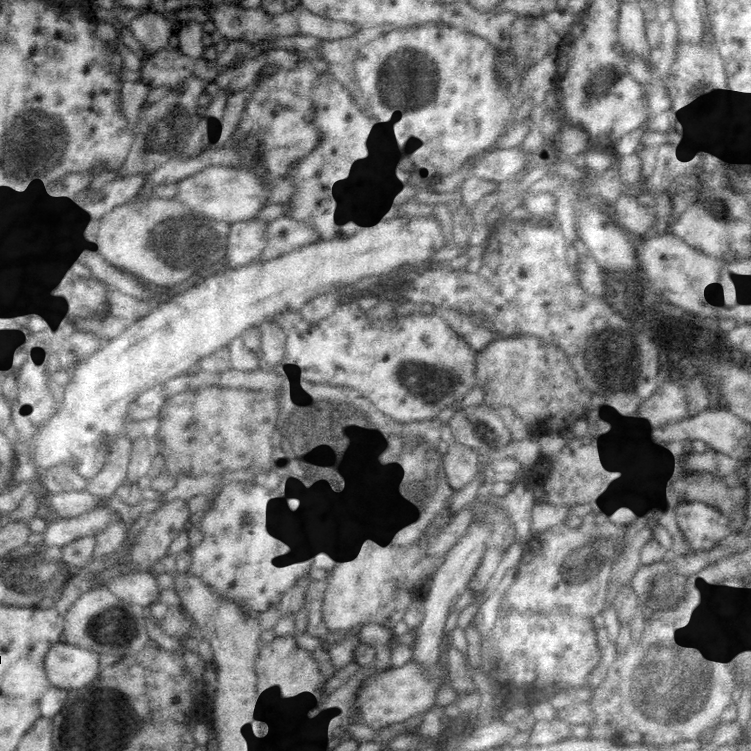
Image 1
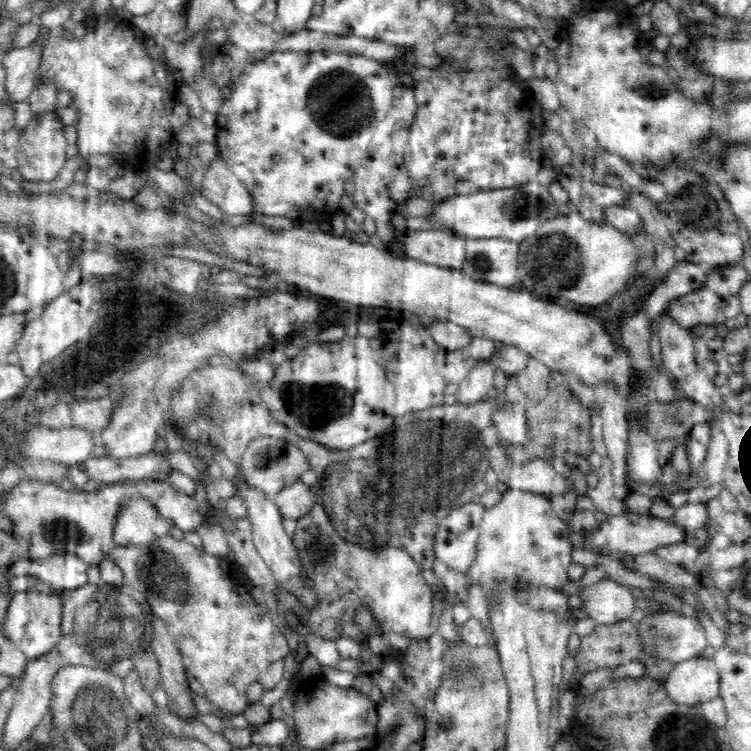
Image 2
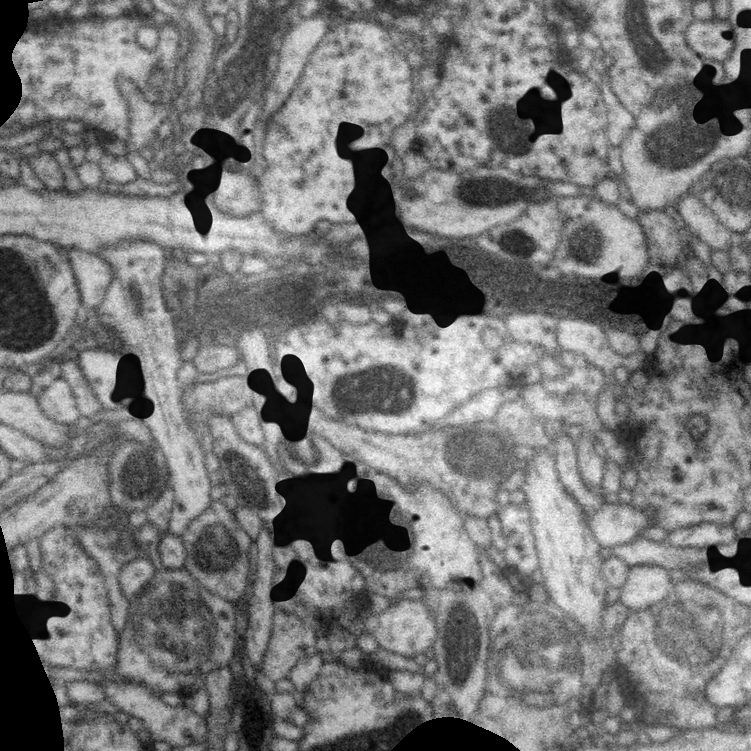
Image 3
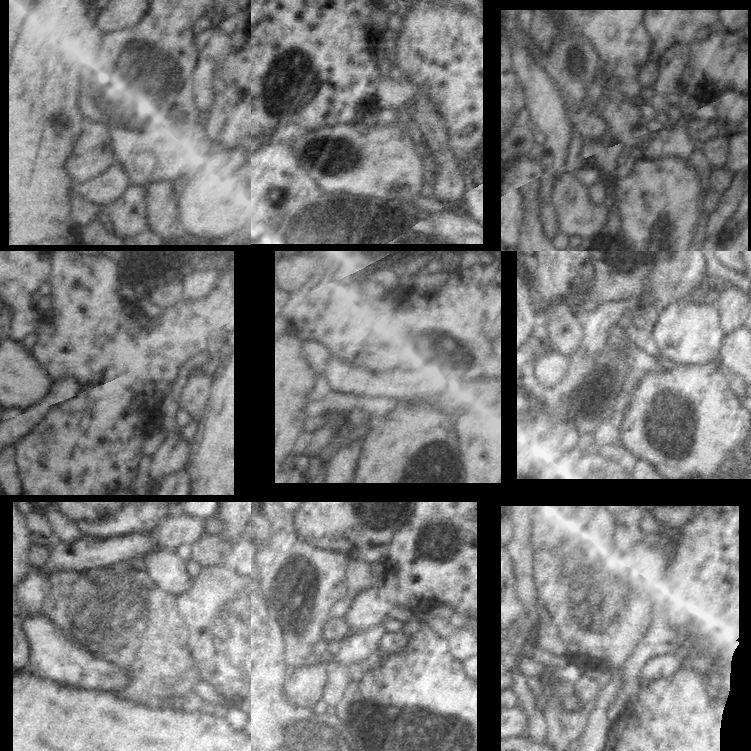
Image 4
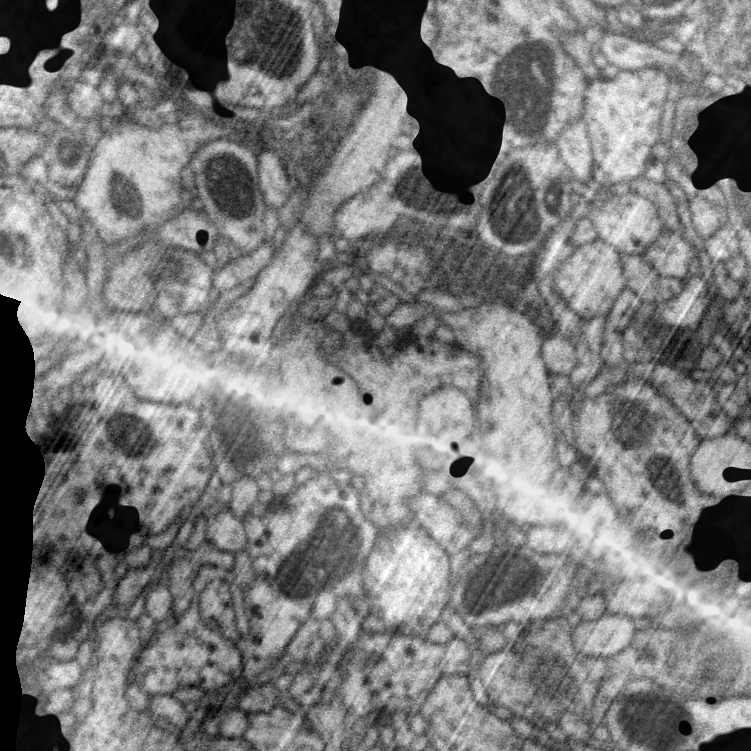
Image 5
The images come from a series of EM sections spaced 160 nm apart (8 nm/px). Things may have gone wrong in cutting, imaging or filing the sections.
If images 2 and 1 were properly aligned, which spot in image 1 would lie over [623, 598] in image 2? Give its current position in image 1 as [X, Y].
[144, 580]

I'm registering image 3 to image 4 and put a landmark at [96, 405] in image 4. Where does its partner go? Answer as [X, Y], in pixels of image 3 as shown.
[666, 434]

